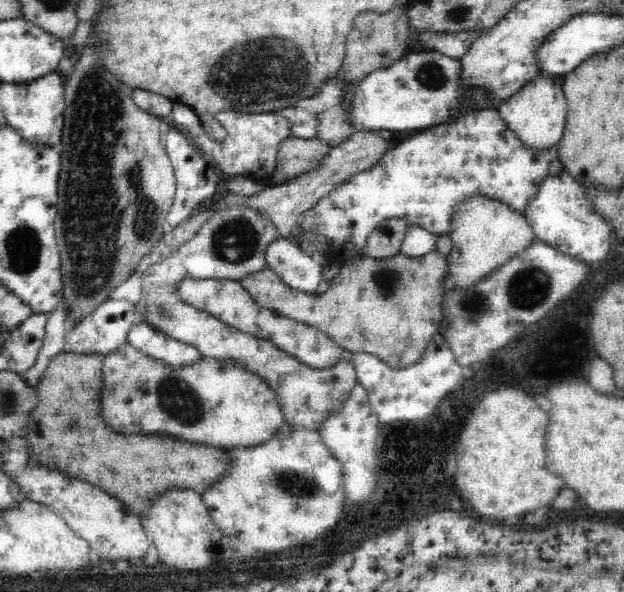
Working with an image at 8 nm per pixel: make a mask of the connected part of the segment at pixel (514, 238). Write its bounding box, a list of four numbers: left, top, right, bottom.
[441,193,536,294]

